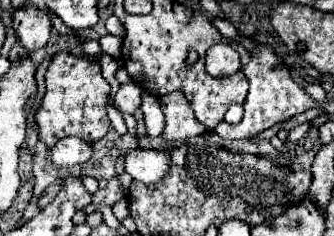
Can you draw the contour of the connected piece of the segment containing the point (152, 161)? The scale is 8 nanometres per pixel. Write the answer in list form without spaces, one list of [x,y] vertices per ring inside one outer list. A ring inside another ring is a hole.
[[[132,149],[126,153],[126,173],[142,183],[162,181],[170,173],[170,153],[160,149]]]

